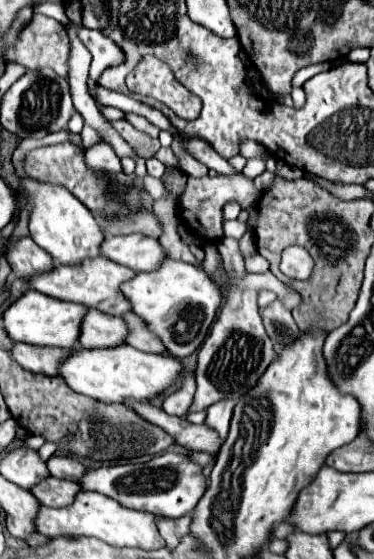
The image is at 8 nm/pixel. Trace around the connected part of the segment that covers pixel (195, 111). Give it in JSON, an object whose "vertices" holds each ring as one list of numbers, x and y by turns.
{"vertices":[[145,55,127,75,131,93,147,95,167,105,181,119,195,119,201,111,201,101,185,89,171,73,171,69,153,55]]}

